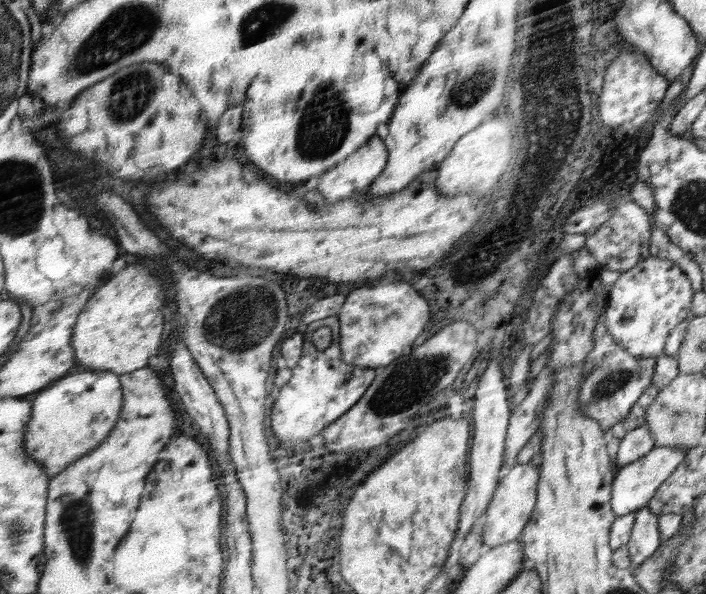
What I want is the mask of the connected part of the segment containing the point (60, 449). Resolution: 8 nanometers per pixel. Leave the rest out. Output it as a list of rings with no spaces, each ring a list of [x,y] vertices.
[[[112,371],[68,374],[54,385],[31,396],[35,404],[28,422],[26,451],[36,462],[46,466],[48,476],[54,478],[67,466],[107,441],[123,411],[123,389],[119,376]]]

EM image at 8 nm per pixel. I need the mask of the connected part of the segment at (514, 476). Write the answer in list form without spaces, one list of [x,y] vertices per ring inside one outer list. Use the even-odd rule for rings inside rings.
[[[531,463],[516,464],[510,472],[503,475],[486,510],[486,522],[482,527],[483,543],[488,549],[506,545],[507,542],[516,541],[522,536],[535,510],[535,505],[538,504],[538,490],[539,466]]]

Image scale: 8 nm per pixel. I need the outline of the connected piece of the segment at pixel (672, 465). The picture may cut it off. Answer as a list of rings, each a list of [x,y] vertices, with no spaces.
[[[668,446],[654,448],[646,456],[639,458],[635,463],[621,467],[619,476],[616,477],[615,484],[612,485],[612,508],[616,514],[635,512],[645,506],[655,493],[659,486],[686,461],[688,450],[672,450]]]

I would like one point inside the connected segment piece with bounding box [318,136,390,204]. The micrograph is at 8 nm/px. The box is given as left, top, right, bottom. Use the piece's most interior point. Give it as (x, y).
(355, 174)

